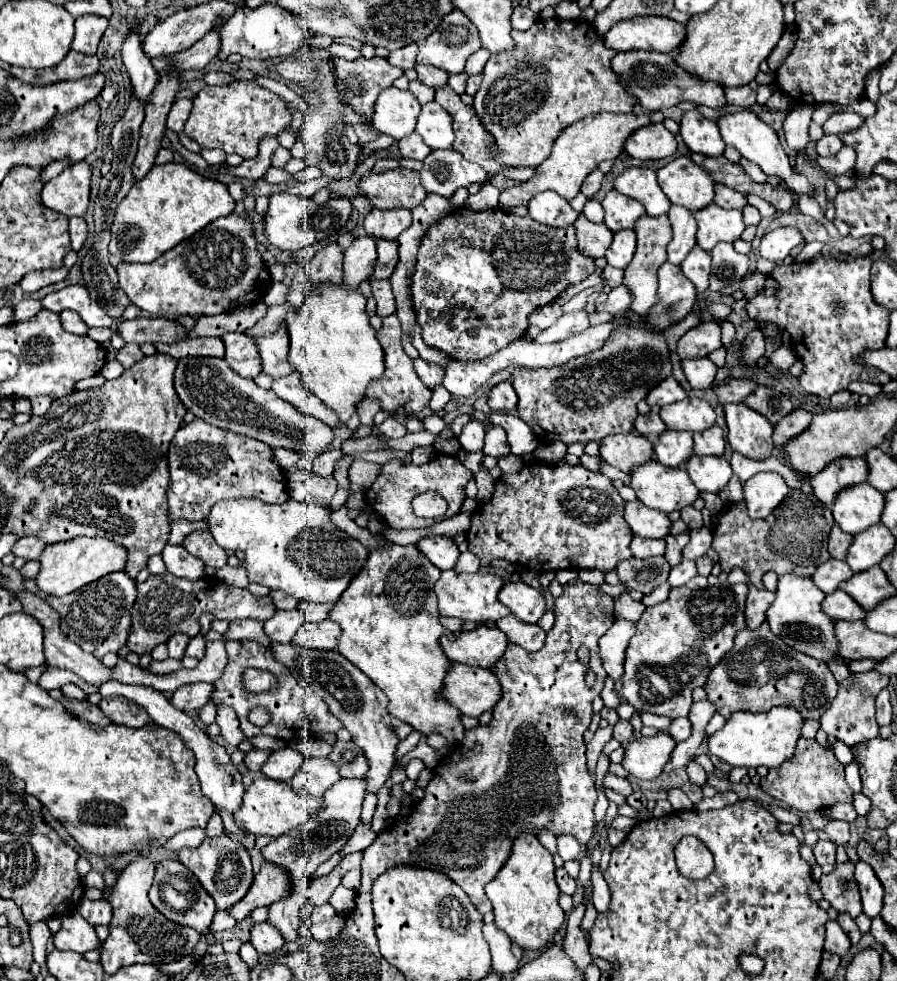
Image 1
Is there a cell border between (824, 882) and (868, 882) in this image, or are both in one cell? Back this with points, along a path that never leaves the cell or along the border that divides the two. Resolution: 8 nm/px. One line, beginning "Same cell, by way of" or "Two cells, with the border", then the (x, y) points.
Two cells, with the border (854, 863), (854, 877), (855, 880), (858, 882), (860, 895), (862, 898), (862, 912)

